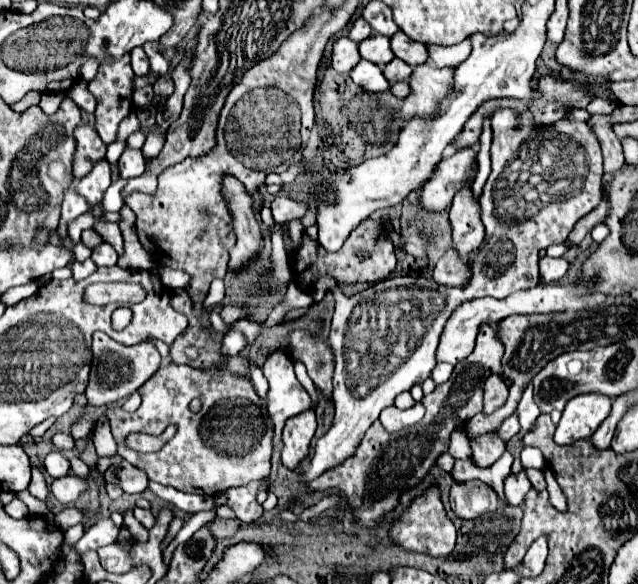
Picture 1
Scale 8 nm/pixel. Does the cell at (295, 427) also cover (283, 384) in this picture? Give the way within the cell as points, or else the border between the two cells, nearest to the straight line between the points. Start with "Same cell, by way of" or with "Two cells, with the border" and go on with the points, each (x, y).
Two cells, with the border (281, 463), (281, 453), (284, 445), (281, 433), (286, 420), (313, 407)

